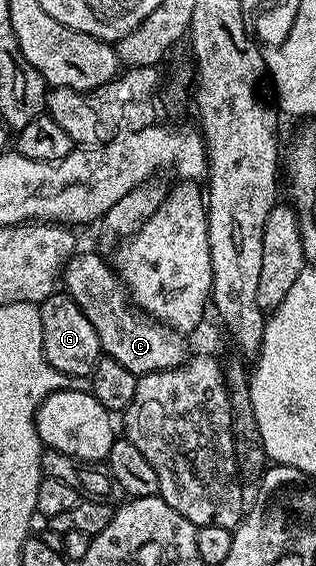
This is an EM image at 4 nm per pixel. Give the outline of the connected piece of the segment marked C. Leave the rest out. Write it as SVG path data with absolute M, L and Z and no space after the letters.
M94 252L73 255L64 269L62 287L78 305L78 309L86 313L86 321L94 325L101 352L107 358L118 361L118 365L130 369L130 373L137 377L155 371L169 371L189 358L190 350L188 351L187 345L184 344L185 336L143 314L140 308L133 304L128 288L124 286L119 275L109 264L107 267Z

